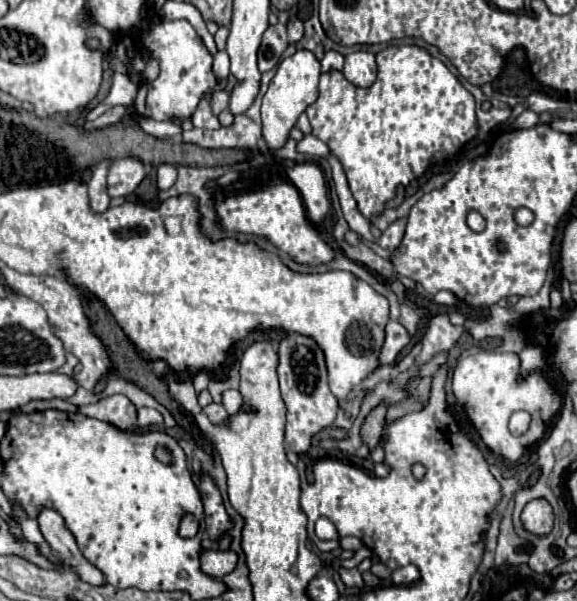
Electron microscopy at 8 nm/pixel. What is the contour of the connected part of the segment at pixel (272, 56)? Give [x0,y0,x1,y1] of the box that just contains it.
[258,23,288,73]

